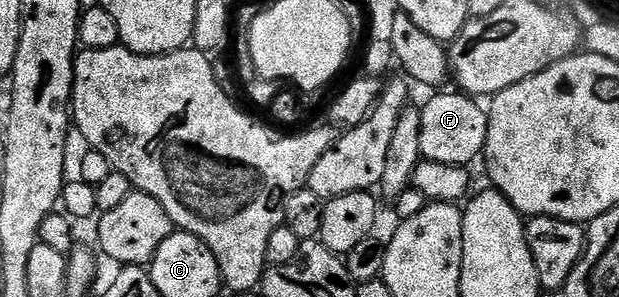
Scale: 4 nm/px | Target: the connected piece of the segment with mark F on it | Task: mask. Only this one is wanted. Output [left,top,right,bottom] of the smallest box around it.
[420,93,488,165]

